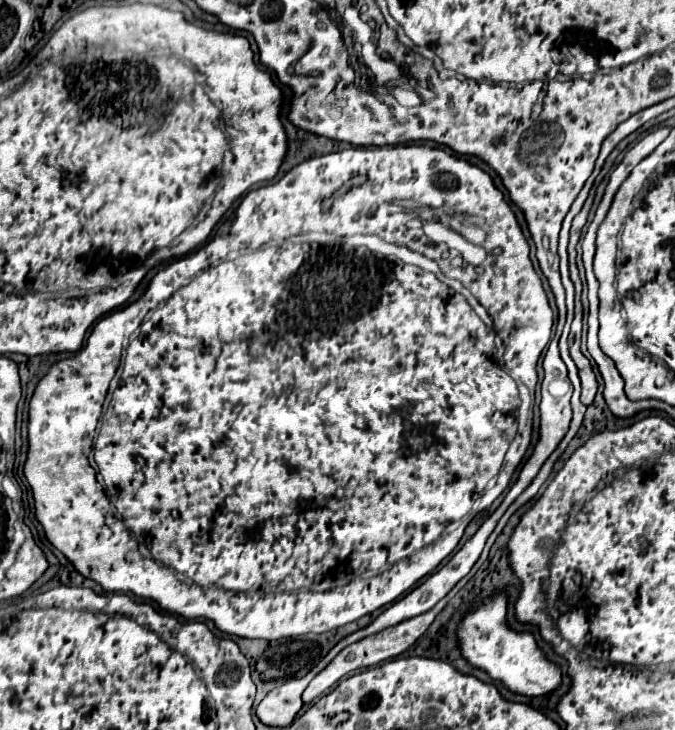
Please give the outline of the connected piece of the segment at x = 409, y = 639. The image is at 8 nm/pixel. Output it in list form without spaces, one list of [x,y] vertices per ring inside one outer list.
[[[441,600],[437,606],[433,606],[431,610],[427,610],[427,612],[423,612],[423,614],[419,614],[419,616],[415,616],[415,618],[411,618],[411,620],[405,620],[405,622],[397,624],[395,628],[385,628],[383,632],[377,632],[377,634],[373,634],[373,636],[367,636],[367,638],[363,638],[363,640],[359,640],[359,642],[355,642],[355,644],[343,648],[343,650],[327,664],[327,668],[321,670],[321,672],[309,682],[309,686],[307,686],[305,692],[303,692],[303,700],[309,704],[309,702],[313,702],[317,696],[321,696],[325,690],[329,690],[335,682],[339,682],[343,676],[347,676],[349,672],[359,670],[359,668],[377,666],[379,662],[391,660],[391,658],[399,656],[401,652],[405,652],[405,650],[407,650],[409,646],[413,646],[413,644],[417,642],[417,638],[429,628],[429,624],[431,624],[431,622],[435,620],[435,616],[443,610],[443,606],[445,606],[445,600]]]

